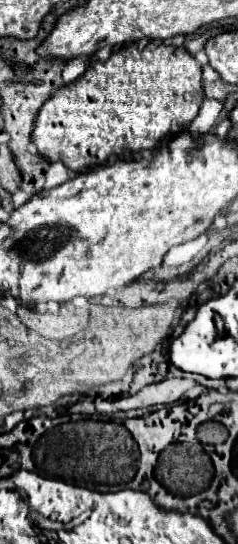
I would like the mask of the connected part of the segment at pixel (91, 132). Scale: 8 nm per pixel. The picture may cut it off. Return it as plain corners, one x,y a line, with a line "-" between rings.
150,44
142,52
138,46
124,46
114,50
106,62
92,62
82,78
62,86
58,92
54,92
54,96
50,96
50,100
46,100
38,112
32,140
38,152
50,162
62,162
68,168
104,164
112,156
118,156
124,148
132,152
154,148
156,142
170,134
172,124
186,128
196,118
202,100
202,66
192,54
188,54
184,46
174,48

